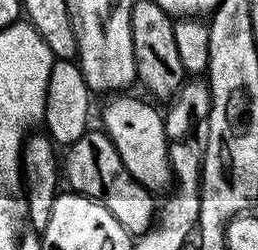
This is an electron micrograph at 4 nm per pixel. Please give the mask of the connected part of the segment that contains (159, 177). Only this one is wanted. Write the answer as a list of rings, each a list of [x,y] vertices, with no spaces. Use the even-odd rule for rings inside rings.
[[[118,94],[107,99],[110,101],[102,112],[101,127],[116,146],[128,174],[132,174],[132,178],[149,192],[165,193],[171,187],[174,178],[166,145],[166,121],[163,113],[153,108],[153,103],[145,104],[144,101],[130,95]]]

